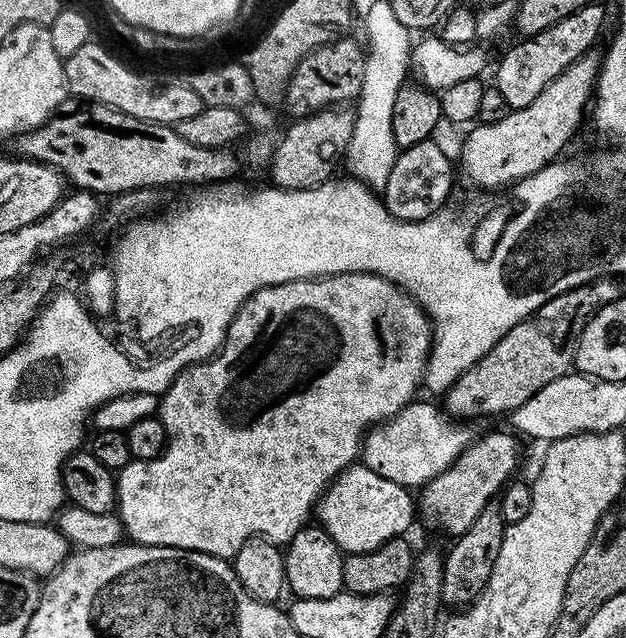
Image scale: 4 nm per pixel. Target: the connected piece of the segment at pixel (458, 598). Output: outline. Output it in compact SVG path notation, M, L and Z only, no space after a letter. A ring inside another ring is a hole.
M491 503L483 507L476 515L475 521L463 534L455 536L450 550L445 550L442 566L444 567L444 579L442 580L442 603L443 606L460 605L456 607L467 607L481 595L485 585L488 583L492 567L500 552L504 540L505 519L502 510L497 504Z

